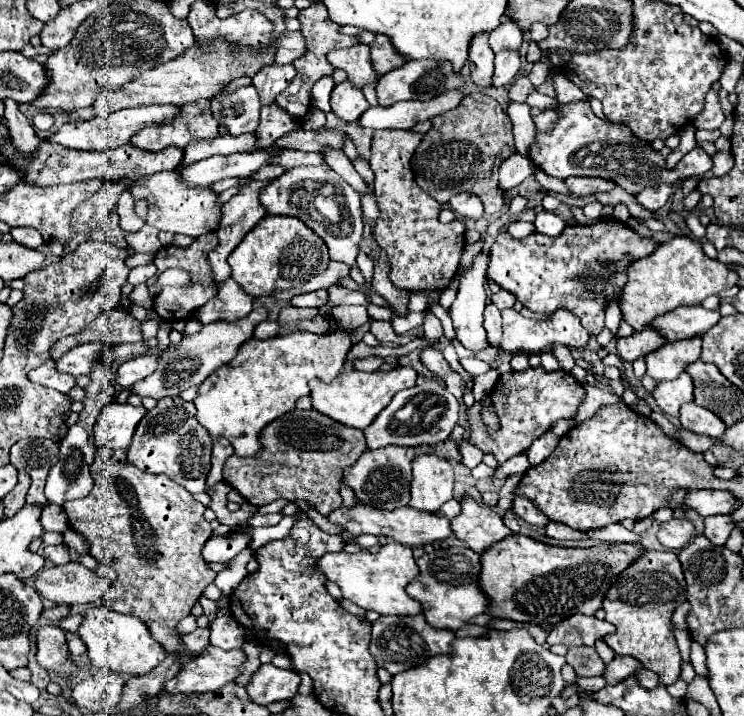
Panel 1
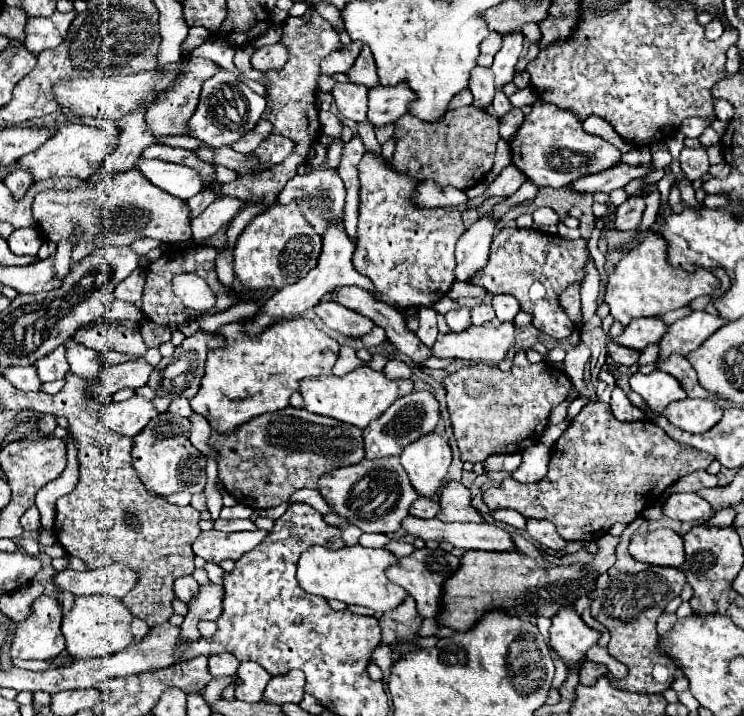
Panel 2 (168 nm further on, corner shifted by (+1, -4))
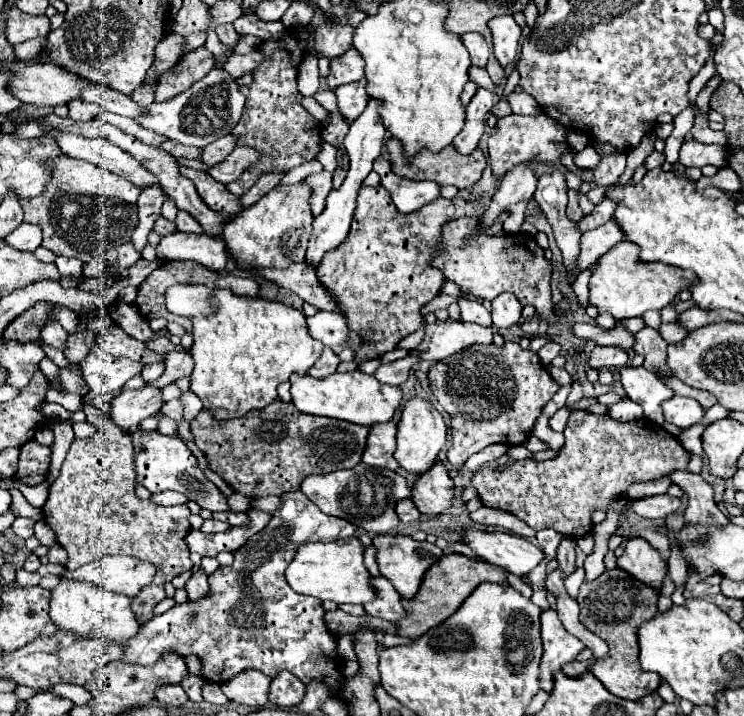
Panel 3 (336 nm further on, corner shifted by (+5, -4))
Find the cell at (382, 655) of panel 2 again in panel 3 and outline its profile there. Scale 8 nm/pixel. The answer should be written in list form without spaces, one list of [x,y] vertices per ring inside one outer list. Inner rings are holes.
[[[344,634],[337,640],[338,652],[344,660],[356,660],[354,642],[350,634]]]

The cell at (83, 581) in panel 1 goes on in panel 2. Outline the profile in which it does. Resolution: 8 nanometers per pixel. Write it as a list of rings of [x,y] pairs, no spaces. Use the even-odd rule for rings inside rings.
[[[110,563],[102,569],[90,571],[60,571],[54,575],[54,585],[60,591],[68,591],[74,597],[104,593],[114,599],[122,599],[136,583],[138,575],[124,563]]]

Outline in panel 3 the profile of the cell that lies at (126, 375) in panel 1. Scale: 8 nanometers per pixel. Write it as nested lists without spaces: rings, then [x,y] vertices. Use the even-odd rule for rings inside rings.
[[[94,345],[88,357],[80,363],[80,371],[89,387],[89,392],[81,399],[84,405],[98,395],[120,391],[130,377],[142,371],[142,365],[130,359],[108,355],[104,349]]]

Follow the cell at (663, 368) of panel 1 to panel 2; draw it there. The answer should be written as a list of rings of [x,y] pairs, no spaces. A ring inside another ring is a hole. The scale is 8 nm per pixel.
[[[694,311],[692,315],[678,319],[668,327],[666,337],[662,337],[658,361],[666,361],[672,353],[686,355],[698,349],[716,329],[720,329],[726,321],[722,317],[712,317],[706,311]]]

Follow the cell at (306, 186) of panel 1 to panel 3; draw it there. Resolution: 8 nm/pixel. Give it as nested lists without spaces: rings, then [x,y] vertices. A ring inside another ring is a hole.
[[[322,171],[318,175],[310,175],[306,183],[312,187],[312,215],[320,215],[326,207],[326,197],[332,191],[332,173]]]

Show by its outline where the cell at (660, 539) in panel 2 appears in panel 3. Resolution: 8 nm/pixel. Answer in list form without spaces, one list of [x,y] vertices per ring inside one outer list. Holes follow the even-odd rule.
[[[636,537],[626,541],[624,553],[616,559],[616,565],[636,581],[650,585],[652,589],[660,589],[666,575],[666,563],[660,559],[658,551],[652,549],[644,539]]]

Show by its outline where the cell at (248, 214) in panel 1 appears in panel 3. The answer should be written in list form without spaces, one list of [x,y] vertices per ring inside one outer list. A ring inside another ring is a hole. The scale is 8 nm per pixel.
[[[288,33],[280,41],[264,41],[258,49],[262,51],[264,61],[254,71],[252,85],[240,87],[246,95],[246,105],[232,135],[238,137],[238,147],[254,147],[256,151],[260,151],[262,157],[254,165],[250,165],[250,169],[246,169],[246,173],[242,173],[240,179],[226,185],[226,189],[236,195],[248,191],[262,177],[264,171],[288,171],[306,161],[312,161],[320,151],[318,121],[300,105],[302,95],[296,89],[298,65],[304,59],[304,53],[298,47],[296,37]]]

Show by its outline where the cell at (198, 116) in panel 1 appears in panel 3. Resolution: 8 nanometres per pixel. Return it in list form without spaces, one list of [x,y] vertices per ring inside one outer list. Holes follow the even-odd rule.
[[[198,47],[192,53],[186,53],[178,67],[166,71],[154,91],[154,99],[158,103],[186,91],[190,85],[206,77],[214,65],[214,55],[206,47]]]

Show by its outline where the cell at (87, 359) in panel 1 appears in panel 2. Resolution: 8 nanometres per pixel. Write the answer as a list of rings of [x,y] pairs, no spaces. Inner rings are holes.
[[[58,347],[54,353],[50,353],[48,357],[40,359],[40,361],[36,363],[38,375],[40,375],[40,379],[42,379],[44,383],[56,381],[56,379],[64,379],[66,373],[70,371],[68,365],[70,365],[70,363],[66,361],[66,349],[64,349],[64,347]]]

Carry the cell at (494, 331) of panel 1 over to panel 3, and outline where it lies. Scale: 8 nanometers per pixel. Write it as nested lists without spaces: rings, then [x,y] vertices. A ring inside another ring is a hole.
[[[462,299],[460,303],[460,313],[462,313],[462,321],[470,321],[482,327],[490,327],[492,319],[490,319],[490,311],[478,303],[476,299]]]

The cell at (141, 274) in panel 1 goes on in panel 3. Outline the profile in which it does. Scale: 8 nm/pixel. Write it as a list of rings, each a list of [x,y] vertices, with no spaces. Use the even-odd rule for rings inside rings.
[[[116,301],[116,303],[110,307],[110,317],[112,317],[130,337],[134,337],[134,339],[138,339],[138,341],[144,341],[144,343],[165,336],[166,334],[165,329],[157,332],[150,331],[148,323],[140,317],[138,309],[126,305],[124,301]]]

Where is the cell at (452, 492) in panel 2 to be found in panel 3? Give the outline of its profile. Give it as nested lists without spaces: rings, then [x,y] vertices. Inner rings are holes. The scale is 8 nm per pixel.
[[[436,461],[430,473],[422,473],[422,477],[414,481],[410,499],[414,501],[420,513],[440,515],[452,505],[452,497],[454,497],[454,483],[446,467],[440,461]]]

